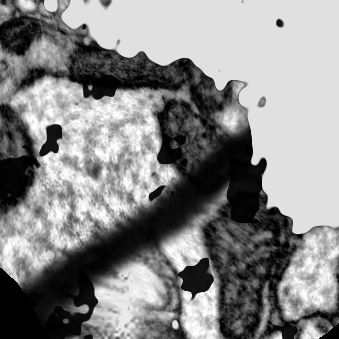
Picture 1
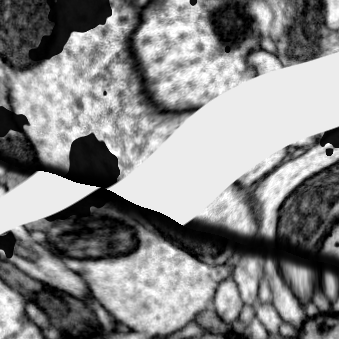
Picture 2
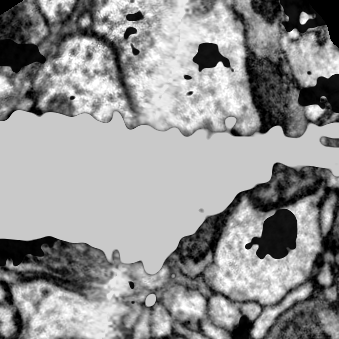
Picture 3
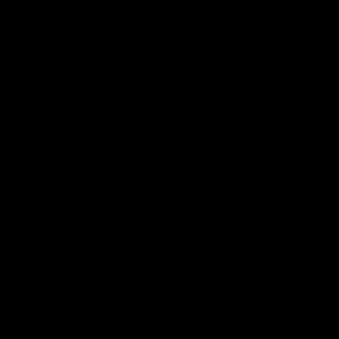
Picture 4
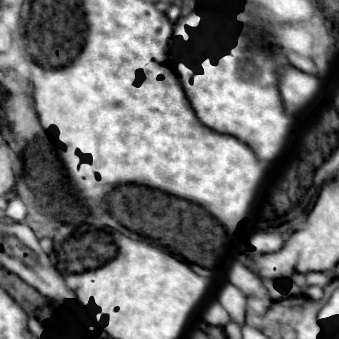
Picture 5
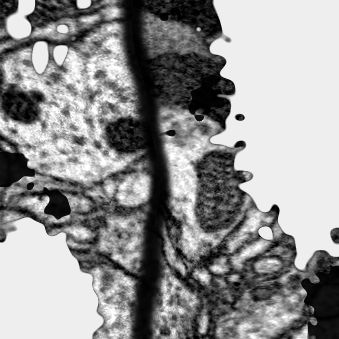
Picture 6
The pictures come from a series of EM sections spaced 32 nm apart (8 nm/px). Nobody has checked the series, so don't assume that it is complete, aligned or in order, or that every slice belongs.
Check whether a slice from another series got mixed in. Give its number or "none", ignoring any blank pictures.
6

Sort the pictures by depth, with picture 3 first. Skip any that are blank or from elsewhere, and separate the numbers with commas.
3, 1, 5, 2

